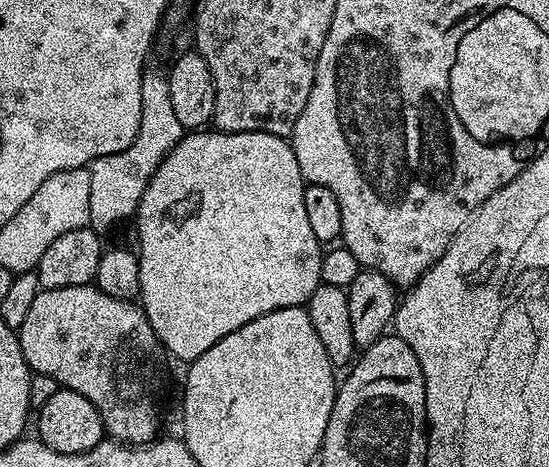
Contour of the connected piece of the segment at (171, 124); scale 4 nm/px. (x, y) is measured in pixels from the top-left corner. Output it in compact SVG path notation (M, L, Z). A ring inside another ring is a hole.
M144 69L141 80L141 128L137 128L137 140L133 140L133 144L129 144L125 152L93 159L89 167L90 225L95 228L115 226L119 218L127 218L130 214L132 217L138 211L139 201L149 180L169 151L183 139L184 133L181 120L177 120L173 112L173 100L169 100L166 73L162 69Z

